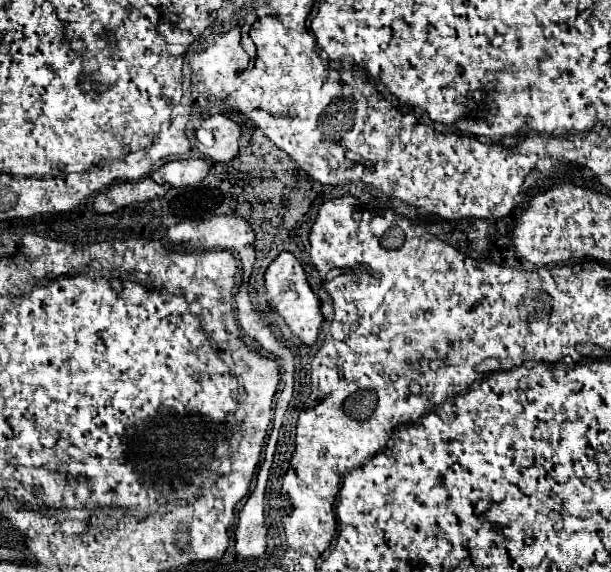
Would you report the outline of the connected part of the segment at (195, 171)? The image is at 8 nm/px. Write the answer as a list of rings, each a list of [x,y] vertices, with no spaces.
[[[181,158],[181,160],[171,160],[163,164],[152,178],[157,184],[171,184],[175,188],[181,186],[195,186],[199,184],[209,172],[209,166],[201,158]]]

